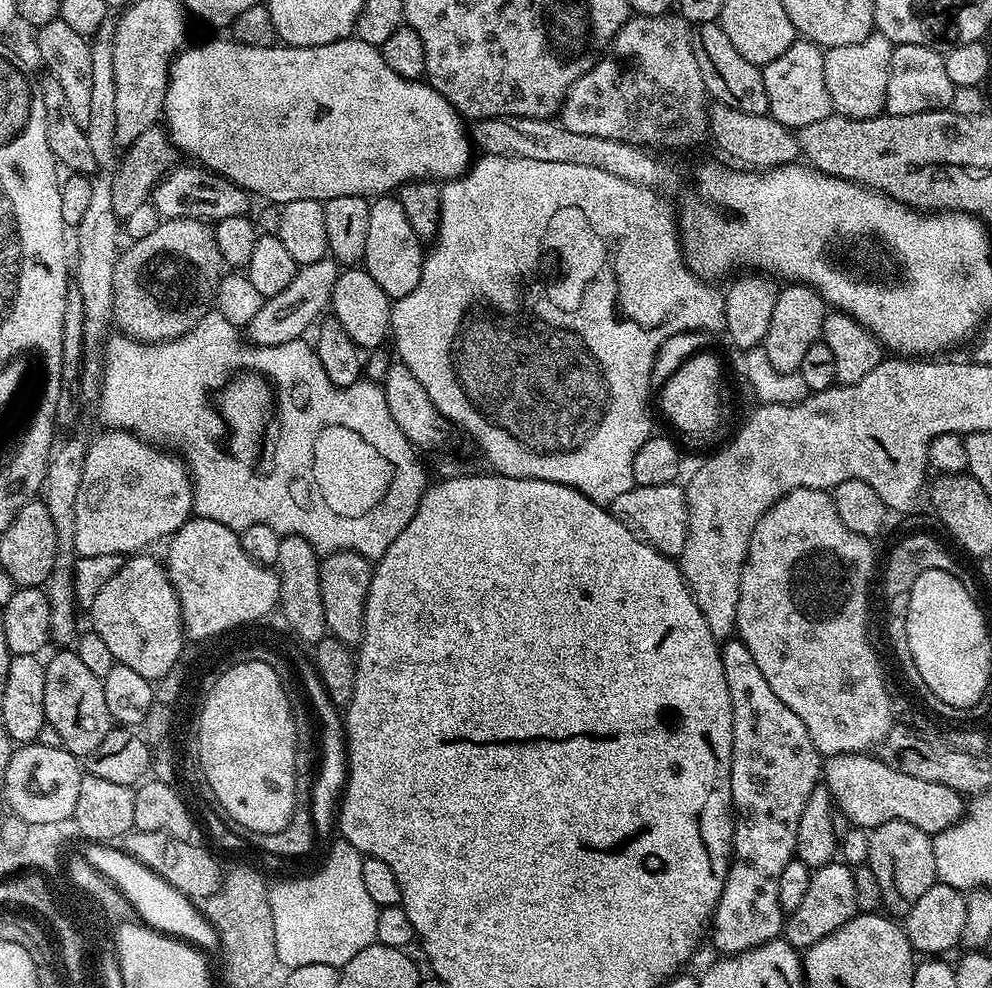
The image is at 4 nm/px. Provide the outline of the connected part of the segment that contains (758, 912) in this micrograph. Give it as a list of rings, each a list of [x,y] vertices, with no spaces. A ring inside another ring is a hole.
[[[739,638],[723,641],[720,644],[720,657],[732,707],[730,782],[734,809],[734,855],[728,866],[728,877],[718,898],[718,906],[712,914],[710,940],[712,936],[717,953],[735,954],[762,946],[783,933],[786,914],[778,902],[778,878],[782,878],[782,870],[786,870],[795,857],[798,821],[802,819],[802,810],[806,806],[806,798],[810,798],[810,790],[821,783],[822,757],[814,742],[810,742],[810,734],[806,726],[802,726],[802,718],[798,718],[798,714],[794,714],[794,710],[790,710],[790,706],[786,706],[786,702],[782,702],[774,690],[770,690],[770,682],[766,682],[750,650],[746,650]]]

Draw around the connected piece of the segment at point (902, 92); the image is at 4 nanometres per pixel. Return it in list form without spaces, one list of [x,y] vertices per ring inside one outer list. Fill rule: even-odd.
[[[898,44],[893,47],[890,58],[890,78],[886,82],[884,112],[889,116],[939,112],[951,105],[956,88],[956,84],[950,82],[950,77],[946,74],[943,51],[933,46]]]

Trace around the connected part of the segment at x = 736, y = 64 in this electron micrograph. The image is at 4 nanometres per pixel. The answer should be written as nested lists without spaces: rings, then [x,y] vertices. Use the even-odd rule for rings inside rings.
[[[719,23],[699,25],[692,32],[692,49],[694,58],[698,58],[698,70],[702,70],[702,82],[715,103],[742,110],[742,114],[768,115],[766,86],[761,65],[746,62],[746,58],[742,58],[742,54],[734,50],[730,38],[726,38],[726,30],[722,30]]]

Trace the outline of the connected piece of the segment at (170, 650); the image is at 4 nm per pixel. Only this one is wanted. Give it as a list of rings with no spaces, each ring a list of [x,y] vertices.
[[[132,554],[121,563],[118,574],[98,590],[94,602],[90,606],[92,612],[91,631],[97,632],[106,642],[110,654],[114,654],[116,663],[130,666],[142,678],[159,682],[175,666],[179,656],[183,653],[186,641],[184,619],[180,613],[180,599],[174,590],[172,580],[168,576],[168,569],[148,554]]]

